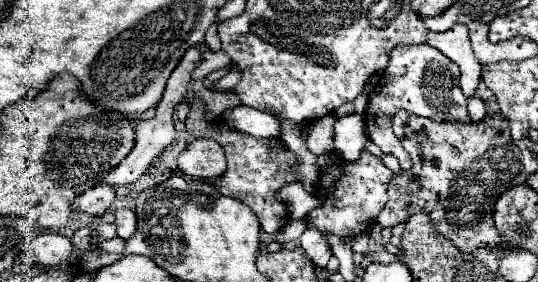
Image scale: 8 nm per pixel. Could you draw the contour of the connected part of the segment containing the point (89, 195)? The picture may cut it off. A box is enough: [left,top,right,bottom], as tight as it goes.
[76,185,116,217]

